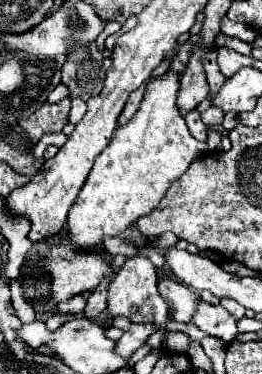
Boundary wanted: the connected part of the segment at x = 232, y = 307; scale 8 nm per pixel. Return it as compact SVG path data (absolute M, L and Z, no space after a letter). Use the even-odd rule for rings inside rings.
M223 298L223 300L221 300L221 306L223 306L235 320L241 320L241 318L245 316L245 308L243 308L239 302L233 302L233 300L229 300L229 298Z

